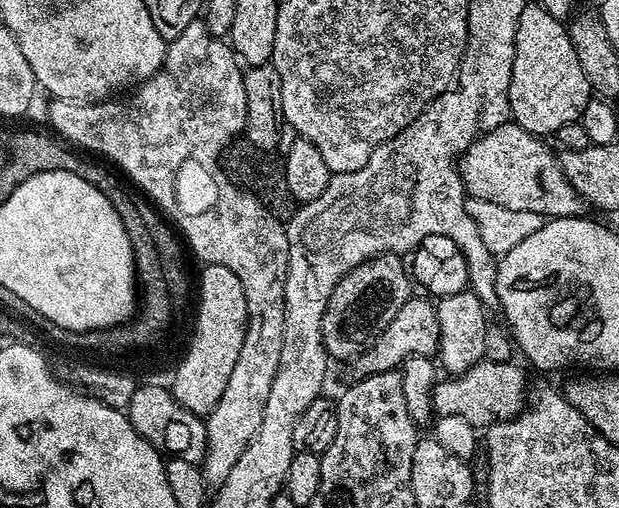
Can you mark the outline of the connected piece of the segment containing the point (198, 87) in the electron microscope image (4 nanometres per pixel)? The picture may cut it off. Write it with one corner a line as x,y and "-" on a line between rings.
196,21
185,25
178,37
168,42
159,72
142,80
132,95
124,94
106,101
85,103
76,103
74,99
52,98
47,107
47,119
52,127
50,130
56,136
62,137
76,148
84,147
87,151
96,151
97,154
112,159
178,228
190,254
194,258
196,255
200,264
216,263
225,265
225,269
233,269
233,273
237,273
237,281
241,281
241,289
245,289
245,341
241,341
241,353
237,357
237,365
233,365
233,373
229,373
229,382
225,385
225,393
221,393
221,401
217,401
217,405
205,419
207,448
201,466
204,481
215,489
222,486
229,473
233,473
233,465
237,465
241,453
245,453
249,441
253,441
253,433
257,433
257,428
261,426
261,417
265,417
265,403
269,401
269,389
273,389
273,377
277,377
277,365
281,365
281,337
285,337
285,281
289,265
286,226
273,217
250,190
242,187
242,191
237,184
230,183
219,164
223,147
229,146
235,138
243,135
243,72
244,68
231,50
230,42
213,37
202,21

